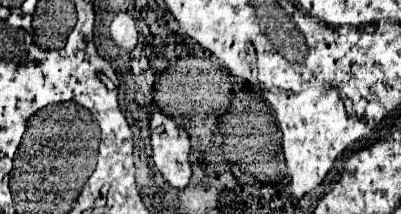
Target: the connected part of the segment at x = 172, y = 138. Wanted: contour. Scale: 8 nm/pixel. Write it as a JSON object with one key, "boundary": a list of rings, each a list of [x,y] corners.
{"boundary":[[[163,113],[151,115],[149,133],[155,167],[161,171],[169,185],[177,189],[187,187],[191,177],[189,135],[179,129],[179,125],[171,117]]]}

